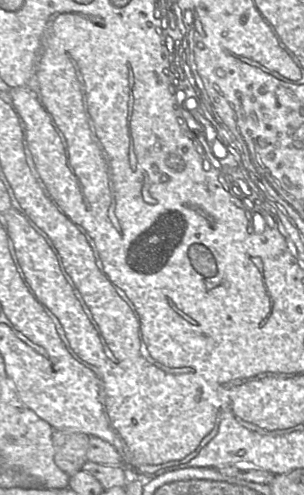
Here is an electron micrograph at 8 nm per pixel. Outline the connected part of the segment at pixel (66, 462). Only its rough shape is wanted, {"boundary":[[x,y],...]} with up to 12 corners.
{"boundary":[[53,430],[54,461],[67,475],[87,462],[90,436]]}

